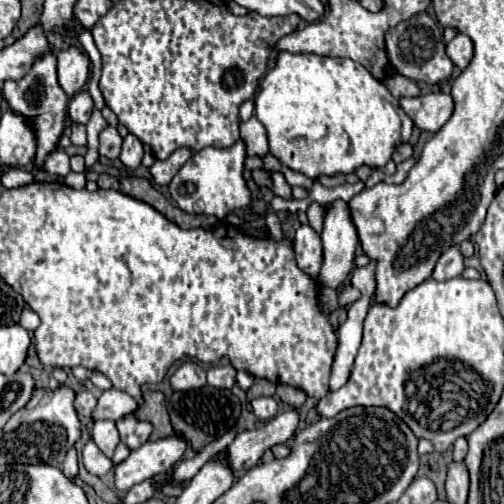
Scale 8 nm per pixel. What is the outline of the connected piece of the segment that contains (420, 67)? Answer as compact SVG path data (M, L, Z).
M425 12L409 18L409 20L399 22L395 28L391 28L385 34L387 56L389 56L391 66L399 74L403 74L405 78L425 82L429 86L447 80L451 76L451 72L453 72L453 62L445 54L445 44L441 40L441 36L443 36L443 28Z

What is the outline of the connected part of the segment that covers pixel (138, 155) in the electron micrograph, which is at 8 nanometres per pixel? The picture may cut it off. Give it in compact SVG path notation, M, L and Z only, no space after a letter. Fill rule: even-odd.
M129 134L125 140L123 140L123 150L121 150L121 162L127 166L127 168L137 168L141 164L141 158L143 158L143 144L137 136Z

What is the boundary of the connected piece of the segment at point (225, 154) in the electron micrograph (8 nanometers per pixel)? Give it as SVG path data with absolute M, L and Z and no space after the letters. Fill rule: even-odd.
M235 142L231 148L203 148L195 152L185 166L175 174L169 184L169 194L175 204L189 214L211 214L217 218L225 218L233 210L243 210L251 206L251 190L243 178L243 162L245 162L245 144Z

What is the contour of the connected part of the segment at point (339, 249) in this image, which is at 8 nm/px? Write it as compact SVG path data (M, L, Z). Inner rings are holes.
M337 200L329 204L321 240L323 240L323 268L319 274L319 284L337 290L349 278L355 250L359 244L345 202Z

